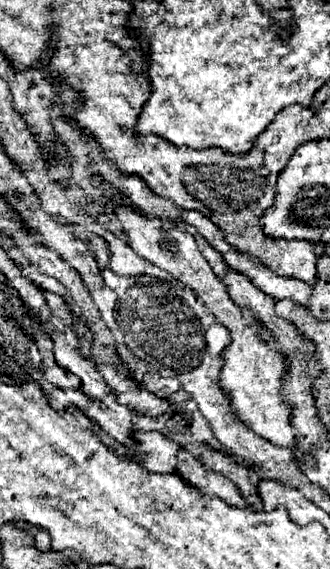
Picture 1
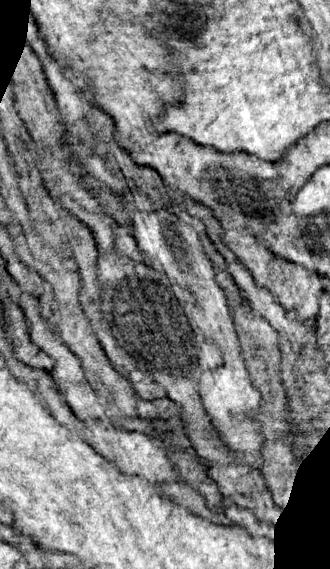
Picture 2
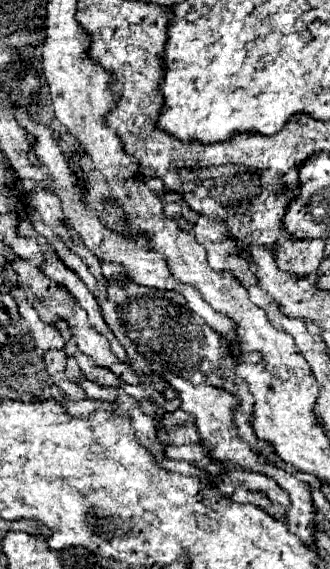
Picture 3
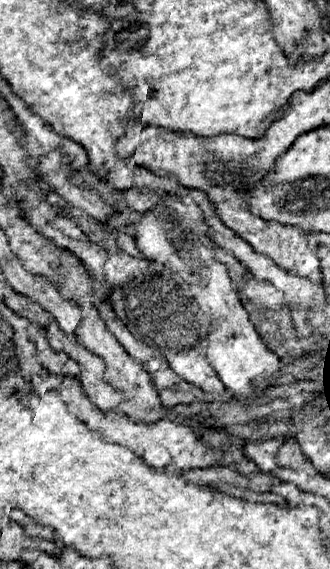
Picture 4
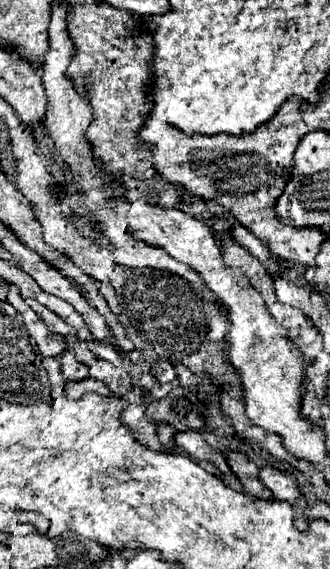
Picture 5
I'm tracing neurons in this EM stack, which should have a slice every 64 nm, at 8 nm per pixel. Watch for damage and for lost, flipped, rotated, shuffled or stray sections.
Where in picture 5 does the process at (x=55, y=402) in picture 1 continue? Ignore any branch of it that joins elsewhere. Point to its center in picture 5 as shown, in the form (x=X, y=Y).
(x=76, y=390)

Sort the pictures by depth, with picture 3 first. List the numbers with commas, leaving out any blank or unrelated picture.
3, 5, 1, 2, 4

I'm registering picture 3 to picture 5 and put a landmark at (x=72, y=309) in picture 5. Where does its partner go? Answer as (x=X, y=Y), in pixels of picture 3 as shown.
(x=71, y=297)

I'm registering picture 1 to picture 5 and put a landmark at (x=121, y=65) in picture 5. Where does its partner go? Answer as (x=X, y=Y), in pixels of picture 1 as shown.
(x=126, y=51)

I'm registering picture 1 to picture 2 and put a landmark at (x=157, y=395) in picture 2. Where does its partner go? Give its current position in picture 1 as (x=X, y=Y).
(x=171, y=390)

